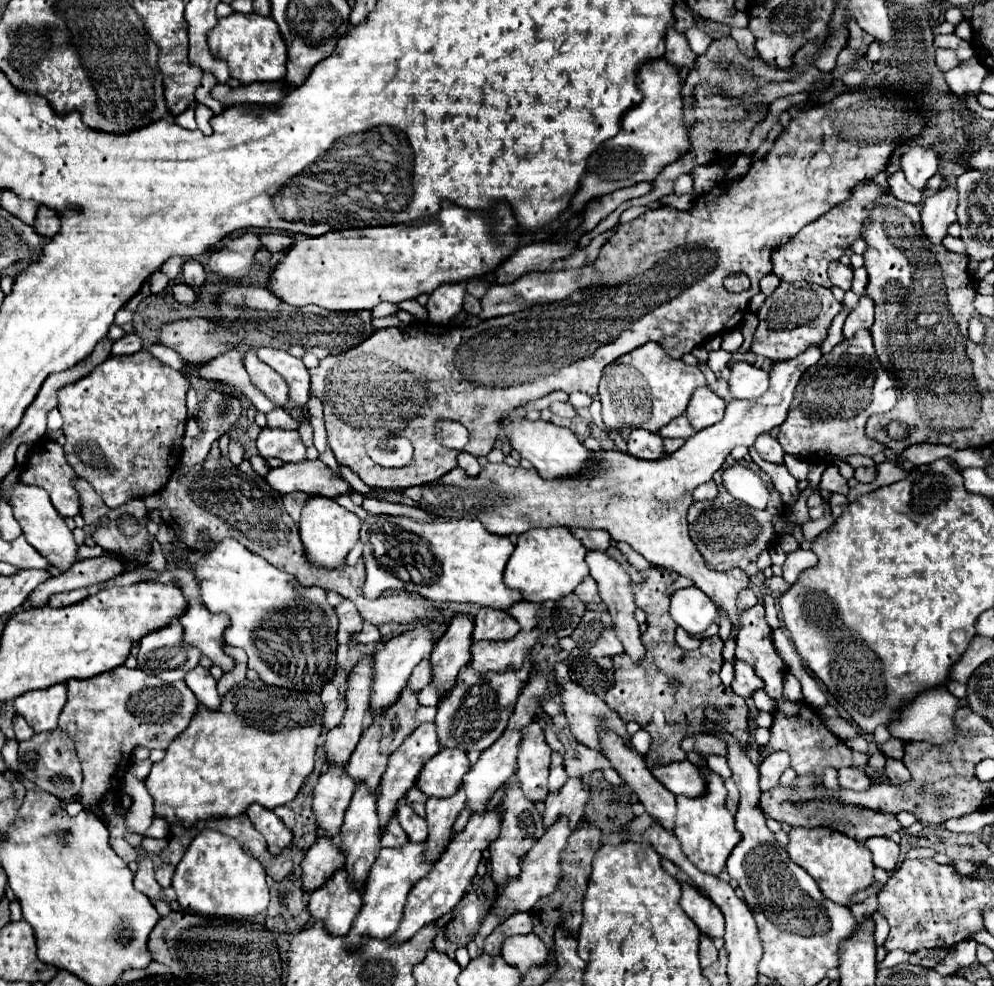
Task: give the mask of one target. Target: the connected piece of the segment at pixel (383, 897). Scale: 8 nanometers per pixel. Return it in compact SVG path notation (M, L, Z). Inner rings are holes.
M428 841L426 843L406 843L398 849L380 849L380 855L378 855L376 863L372 865L372 871L366 879L362 909L360 909L358 917L354 919L350 933L346 935L346 945L350 949L358 947L360 937L386 939L396 933L396 929L402 921L402 915L404 915L404 905L406 905L406 897L408 897L410 889L422 877L426 877L430 873L430 869L434 867L434 861L428 861L426 853L428 853Z

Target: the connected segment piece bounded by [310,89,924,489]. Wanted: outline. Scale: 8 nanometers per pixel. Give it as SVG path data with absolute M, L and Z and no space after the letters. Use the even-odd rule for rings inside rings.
M878 89L844 93L832 103L800 111L800 115L792 119L776 139L764 161L752 163L742 179L732 183L722 181L722 185L714 187L710 193L700 195L690 211L660 207L620 225L596 259L596 269L602 273L600 285L590 287L588 291L578 291L564 301L486 319L476 327L416 323L410 327L408 335L398 327L378 329L360 345L322 359L318 367L310 369L310 395L318 397L324 405L328 445L334 451L336 461L350 467L374 489L408 489L424 485L454 469L460 453L440 445L436 439L438 421L452 419L462 423L470 431L466 451L474 457L488 455L498 439L502 421L528 401L554 391L582 391L592 397L598 393L598 381L604 367L648 341L660 343L670 357L680 359L708 337L732 331L742 323L752 295L760 291L760 279L772 271L772 251L794 237L806 223L814 221L814 217L820 217L834 205L846 201L856 183L872 179L876 173L884 171L896 143L904 143L918 135L922 127L924 121L916 115L910 97ZM730 273L746 273L750 277L752 285L748 293L736 295L722 289L722 281ZM378 435L402 435L410 439L414 461L402 469L374 465L366 455L366 441Z

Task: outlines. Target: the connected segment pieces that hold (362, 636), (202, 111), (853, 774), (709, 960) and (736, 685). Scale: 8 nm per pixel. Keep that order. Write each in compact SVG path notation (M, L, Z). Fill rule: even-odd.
M364 621L362 631L354 633L354 635L350 637L350 641L354 641L354 643L374 643L374 641L378 641L378 639L380 639L378 627L372 625L372 623L368 623L368 621Z
M197 104L195 109L195 120L197 128L204 133L204 135L211 135L213 133L210 125L210 120L214 116L211 109L202 104Z
M840 769L838 783L842 789L852 789L852 791L866 791L870 787L870 779L860 769Z
M706 935L700 937L700 951L698 951L698 955L700 955L700 965L702 965L702 969L710 967L710 965L716 961L718 951L716 951L716 947L714 947L714 943L712 943L710 937L706 937Z
M734 661L734 681L732 681L732 689L734 693L738 693L740 697L750 697L750 693L754 689L760 689L764 683L762 679L758 679L754 675L754 669L750 665L746 665L744 661Z

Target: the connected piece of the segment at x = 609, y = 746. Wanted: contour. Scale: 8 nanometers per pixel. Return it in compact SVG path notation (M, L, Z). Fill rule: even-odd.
M602 731L600 741L602 741L602 751L606 753L608 761L620 773L620 777L630 785L630 789L634 789L634 793L638 795L640 803L646 807L646 813L650 817L654 817L664 829L672 831L674 829L674 817L676 817L676 801L674 801L674 795L670 791L666 791L666 789L662 789L662 785L652 777L652 773L644 765L644 757L640 753L636 753L632 747L626 747L626 743L616 733Z

